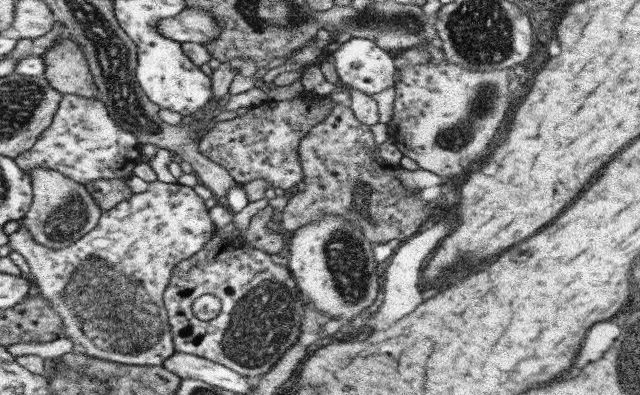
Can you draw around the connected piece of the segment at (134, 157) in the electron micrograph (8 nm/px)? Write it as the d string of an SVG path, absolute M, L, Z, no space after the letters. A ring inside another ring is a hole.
M64 94L62 104L55 113L54 123L37 139L35 146L16 158L17 164L30 175L34 168L44 166L56 169L65 176L73 178L81 184L88 184L100 178L129 178L135 176L135 166L142 161L144 146L139 137L118 124L110 115L110 110L100 98L82 97L74 94Z

